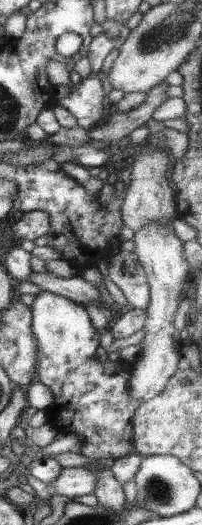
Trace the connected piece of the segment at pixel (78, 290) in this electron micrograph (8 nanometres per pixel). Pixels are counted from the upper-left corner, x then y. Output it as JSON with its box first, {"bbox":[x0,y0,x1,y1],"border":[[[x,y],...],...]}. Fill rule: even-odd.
{"bbox":[26,270,102,305],"border":[[[48,270],[46,272],[33,271],[26,281],[37,284],[40,290],[64,296],[81,305],[84,302],[102,300],[98,287],[80,276],[61,278]]]}

